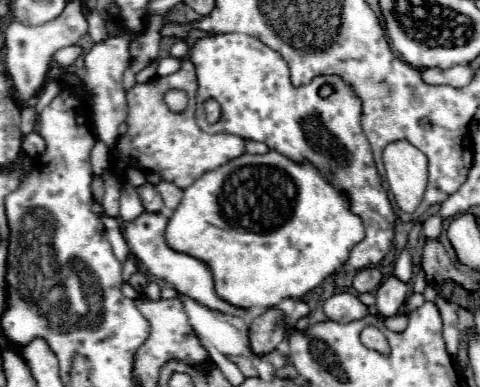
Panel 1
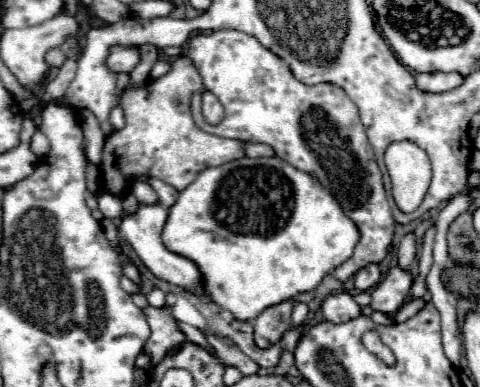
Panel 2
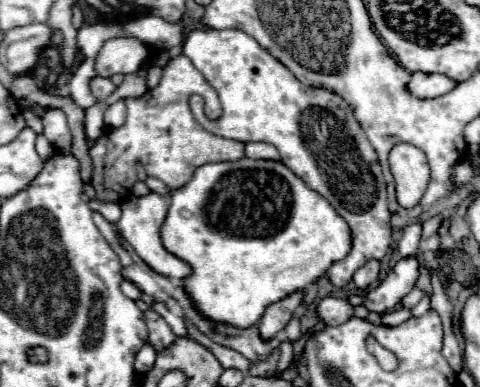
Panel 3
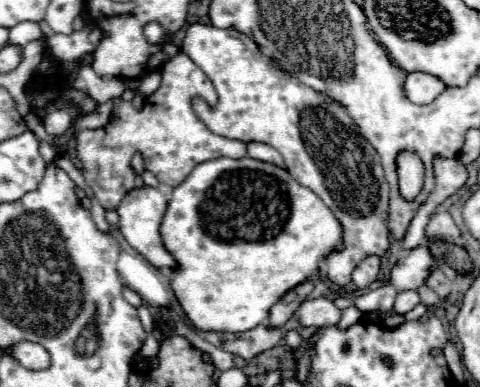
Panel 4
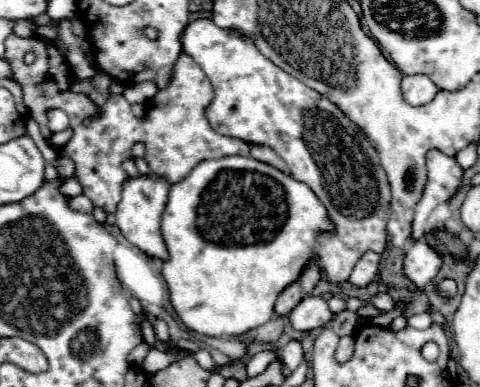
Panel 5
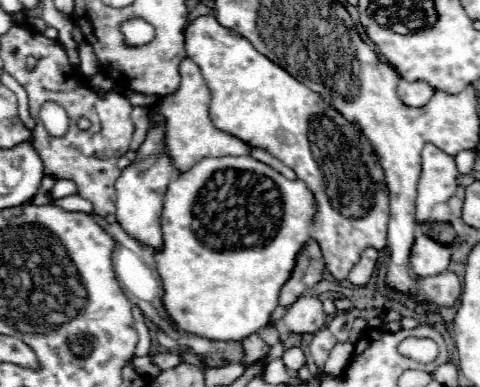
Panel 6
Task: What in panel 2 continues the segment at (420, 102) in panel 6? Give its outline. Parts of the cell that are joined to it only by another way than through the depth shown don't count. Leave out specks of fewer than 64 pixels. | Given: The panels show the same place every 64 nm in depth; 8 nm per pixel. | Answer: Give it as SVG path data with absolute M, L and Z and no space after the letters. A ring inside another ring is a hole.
M426 72L416 74L416 84L420 90L426 92L442 92L448 88L456 88L464 82L464 76L460 72Z

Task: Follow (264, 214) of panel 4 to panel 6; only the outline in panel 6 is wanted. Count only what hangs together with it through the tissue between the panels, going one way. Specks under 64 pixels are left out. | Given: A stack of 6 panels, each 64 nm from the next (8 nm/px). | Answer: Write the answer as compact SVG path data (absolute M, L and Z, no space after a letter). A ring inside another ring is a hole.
M224 156L224 158L204 158L188 172L180 174L176 180L170 182L166 196L164 196L164 212L162 212L162 234L164 234L164 250L156 252L156 268L164 282L164 306L174 320L174 324L190 334L208 338L208 340L244 340L252 332L264 328L278 306L278 294L282 286L292 276L292 268L296 268L296 256L300 248L310 240L310 226L316 216L316 200L308 186L302 180L288 180L270 166L254 160L252 156Z

